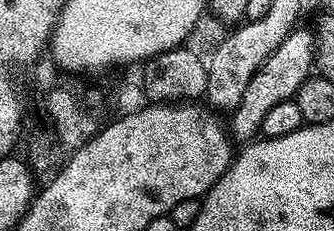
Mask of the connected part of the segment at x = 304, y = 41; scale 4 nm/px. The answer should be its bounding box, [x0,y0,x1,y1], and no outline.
[230,28,314,144]

